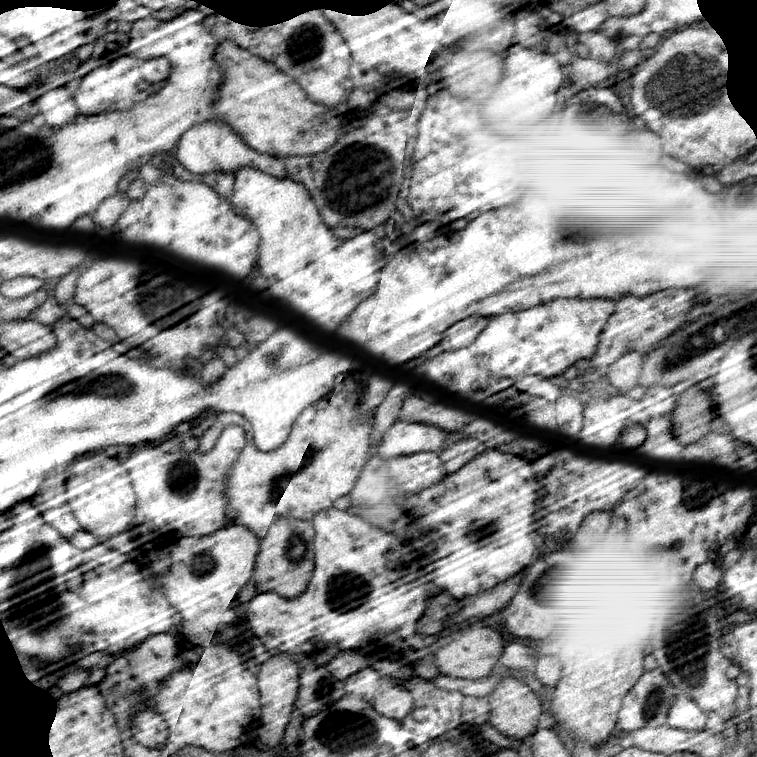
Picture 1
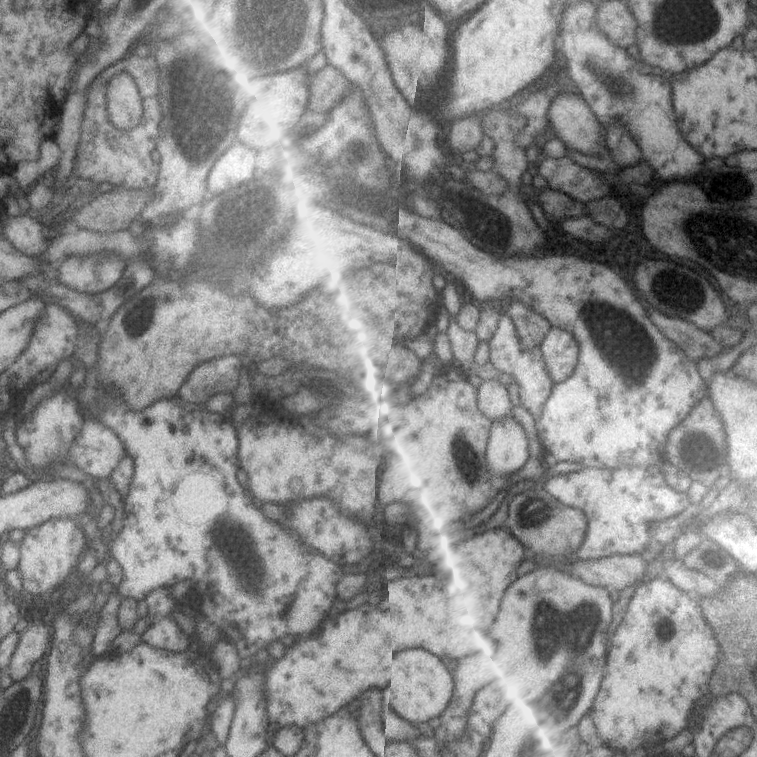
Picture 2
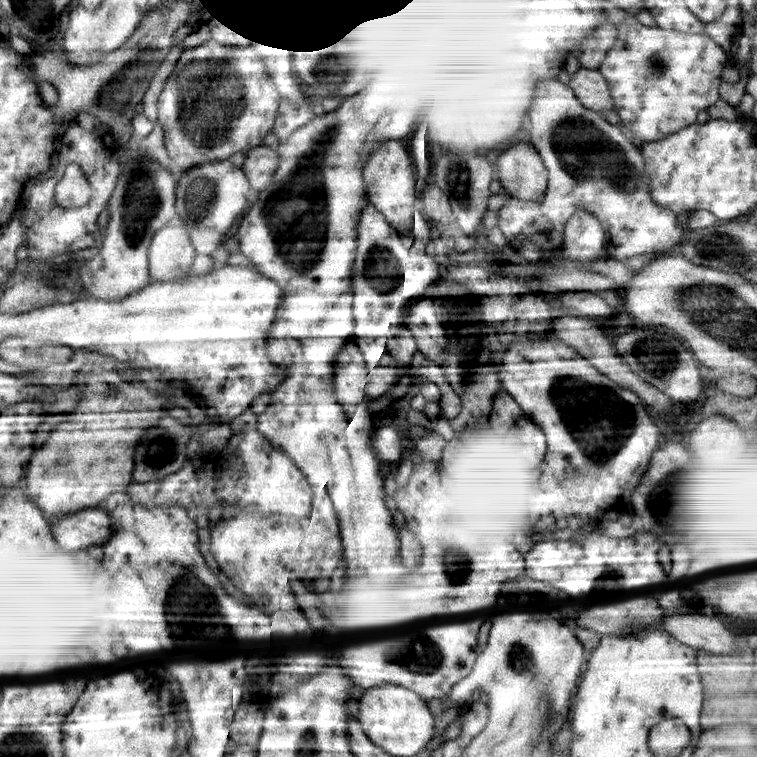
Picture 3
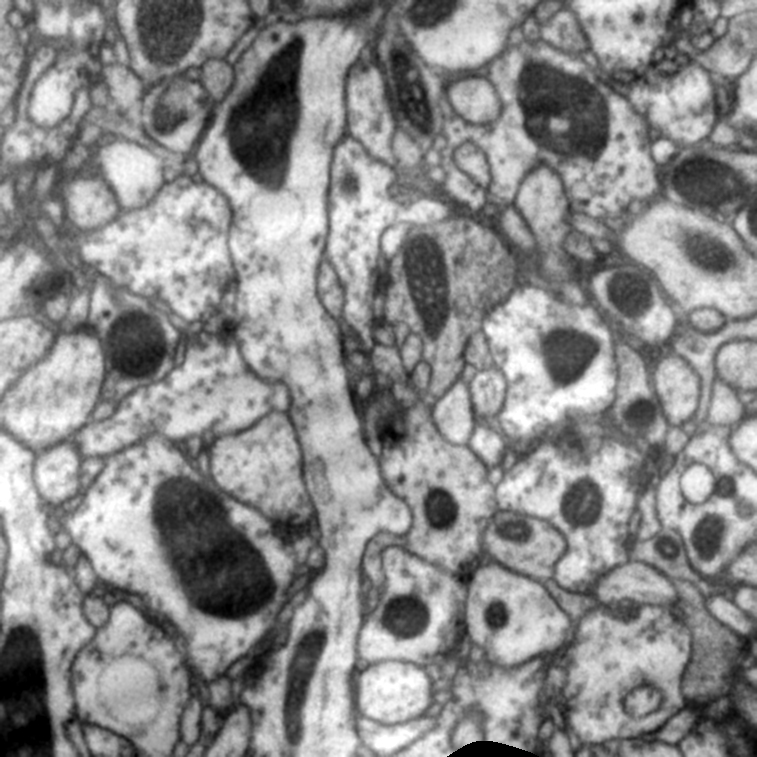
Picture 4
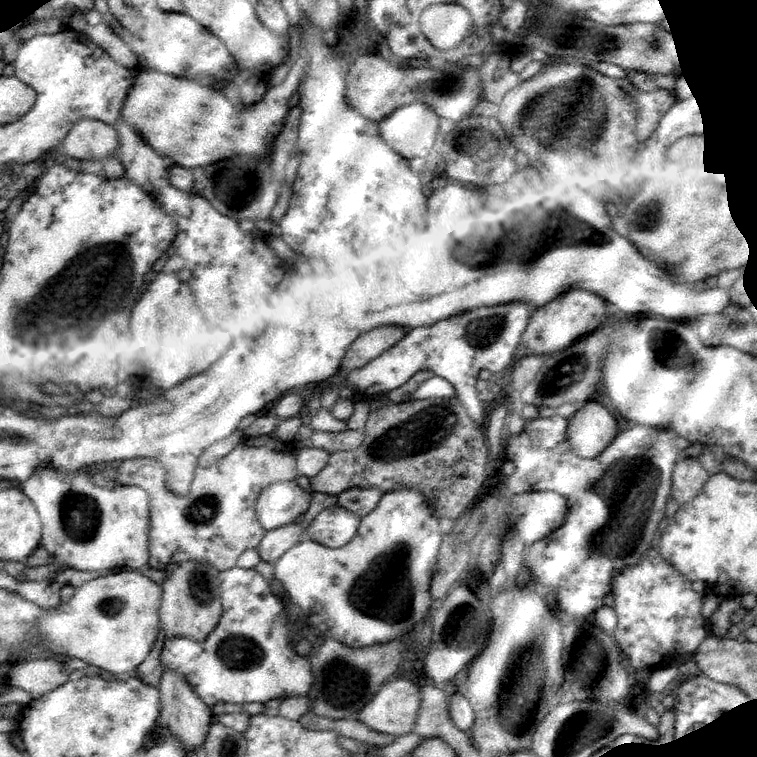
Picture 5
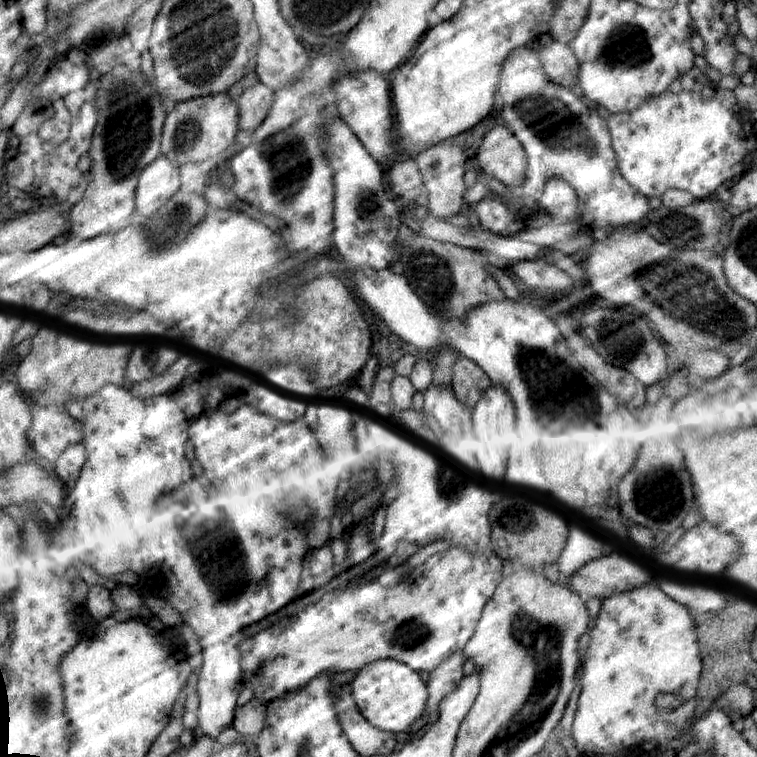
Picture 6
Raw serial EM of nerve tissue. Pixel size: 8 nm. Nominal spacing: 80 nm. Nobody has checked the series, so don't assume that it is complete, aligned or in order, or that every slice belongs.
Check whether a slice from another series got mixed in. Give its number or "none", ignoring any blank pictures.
none

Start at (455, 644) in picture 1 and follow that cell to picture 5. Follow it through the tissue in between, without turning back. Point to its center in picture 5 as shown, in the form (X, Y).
(393, 711)

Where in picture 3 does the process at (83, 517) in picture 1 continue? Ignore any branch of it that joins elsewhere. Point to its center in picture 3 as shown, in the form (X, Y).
(396, 720)

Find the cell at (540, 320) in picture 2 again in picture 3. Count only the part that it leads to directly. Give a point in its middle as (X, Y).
(506, 414)

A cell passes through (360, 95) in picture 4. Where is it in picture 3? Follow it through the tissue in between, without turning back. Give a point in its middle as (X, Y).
(389, 179)

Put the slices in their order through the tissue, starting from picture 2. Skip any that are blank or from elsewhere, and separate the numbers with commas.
2, 6, 3, 5, 4, 1

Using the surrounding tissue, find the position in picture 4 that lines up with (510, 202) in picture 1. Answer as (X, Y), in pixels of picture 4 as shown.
(223, 218)

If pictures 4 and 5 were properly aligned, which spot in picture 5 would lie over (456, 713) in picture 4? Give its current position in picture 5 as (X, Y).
(7, 598)

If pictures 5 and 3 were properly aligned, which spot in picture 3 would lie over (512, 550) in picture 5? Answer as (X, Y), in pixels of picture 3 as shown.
(606, 286)

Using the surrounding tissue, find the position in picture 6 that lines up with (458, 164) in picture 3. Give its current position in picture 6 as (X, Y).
(432, 143)

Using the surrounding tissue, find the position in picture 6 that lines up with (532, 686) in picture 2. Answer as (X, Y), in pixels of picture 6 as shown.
(510, 699)

